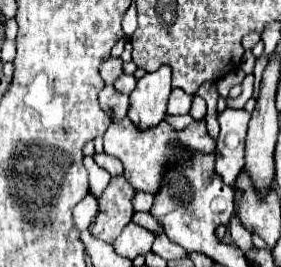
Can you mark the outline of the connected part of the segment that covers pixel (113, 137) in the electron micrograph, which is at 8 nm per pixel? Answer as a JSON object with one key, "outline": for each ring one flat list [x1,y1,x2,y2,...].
{"outline":[[129,118,113,120,111,126,105,132,105,154,121,160,123,164,123,176,133,184,135,190,157,194,161,190,161,180,165,176,165,170,179,164,185,158,193,158,193,154,203,152,211,154,215,150,215,140,207,134,205,120,193,122,185,126,183,130,175,130,169,122,161,122,155,128,137,130]]}

